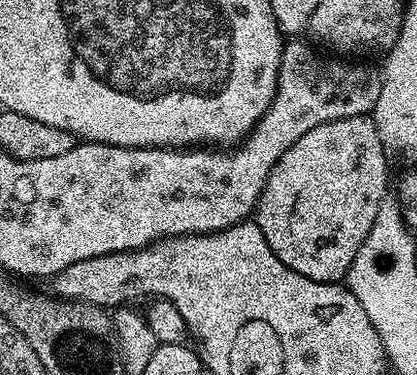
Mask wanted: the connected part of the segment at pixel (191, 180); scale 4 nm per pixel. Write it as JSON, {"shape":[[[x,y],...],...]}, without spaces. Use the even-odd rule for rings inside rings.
{"shape":[[[291,39],[284,44],[283,58],[279,64],[279,74],[277,75],[277,87],[275,97],[271,101],[270,107],[265,111],[261,120],[255,122],[255,128],[234,146],[233,151],[216,151],[211,147],[184,147],[182,149],[126,149],[116,145],[106,145],[96,141],[83,141],[77,143],[65,155],[53,155],[53,159],[41,159],[43,165],[39,165],[39,189],[43,189],[43,205],[51,209],[51,233],[47,233],[47,253],[51,257],[43,257],[43,261],[31,261],[35,269],[39,269],[36,278],[50,279],[55,274],[65,271],[69,263],[81,263],[81,259],[93,259],[97,255],[109,255],[110,253],[128,253],[134,249],[144,249],[146,245],[152,245],[155,241],[161,241],[165,237],[188,237],[194,233],[220,233],[222,229],[228,229],[231,225],[238,225],[239,222],[248,220],[254,214],[259,196],[263,193],[263,188],[267,182],[267,176],[275,161],[305,135],[305,131],[313,131],[313,127],[321,127],[321,123],[329,123],[337,119],[349,119],[350,117],[365,117],[374,110],[377,99],[381,95],[383,78],[378,72],[366,69],[363,65],[350,65],[347,61],[327,61],[321,54],[315,53],[314,44],[306,45],[303,39]]]}

